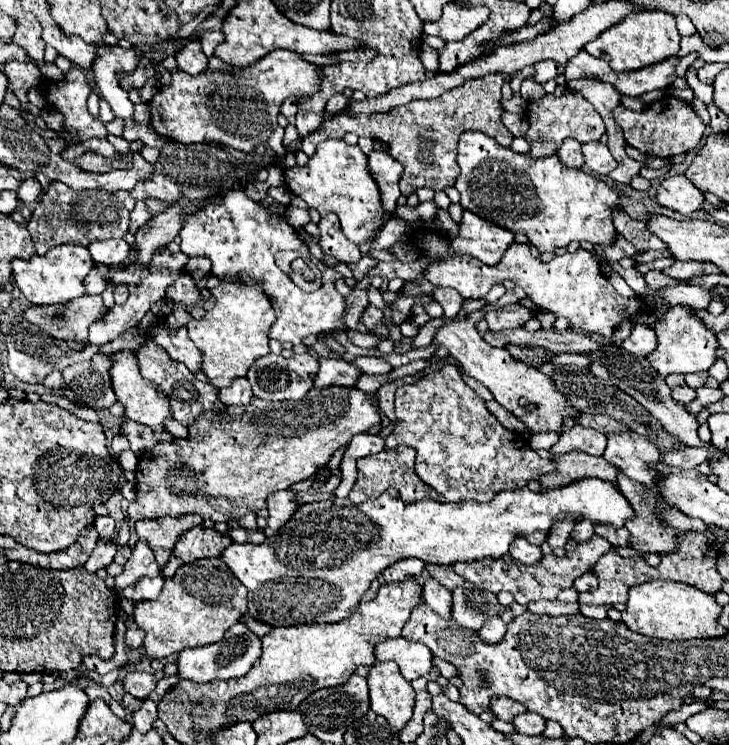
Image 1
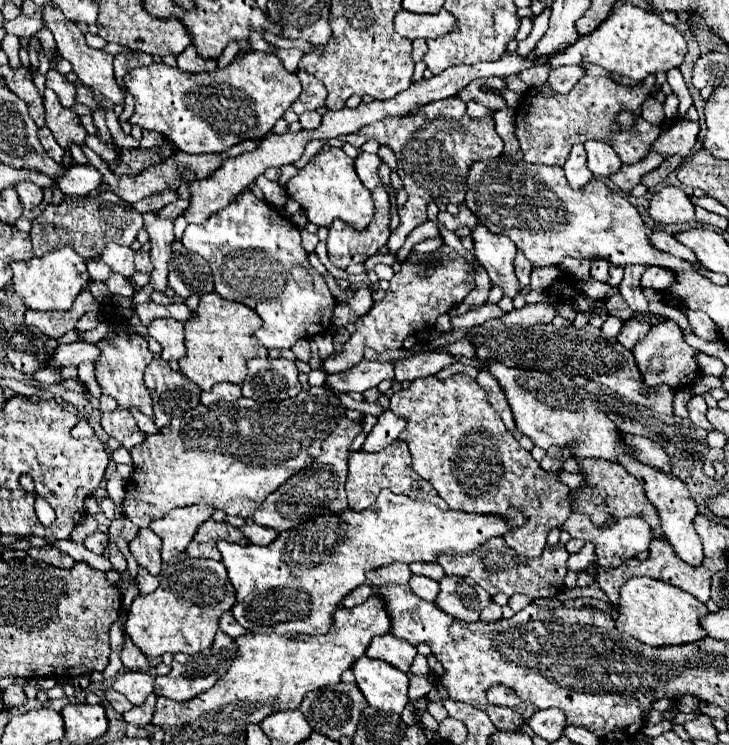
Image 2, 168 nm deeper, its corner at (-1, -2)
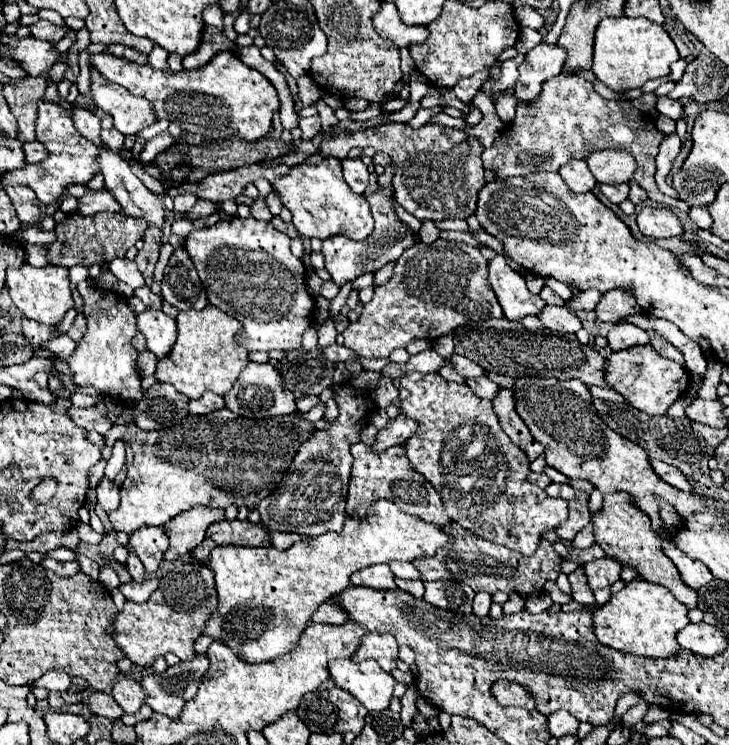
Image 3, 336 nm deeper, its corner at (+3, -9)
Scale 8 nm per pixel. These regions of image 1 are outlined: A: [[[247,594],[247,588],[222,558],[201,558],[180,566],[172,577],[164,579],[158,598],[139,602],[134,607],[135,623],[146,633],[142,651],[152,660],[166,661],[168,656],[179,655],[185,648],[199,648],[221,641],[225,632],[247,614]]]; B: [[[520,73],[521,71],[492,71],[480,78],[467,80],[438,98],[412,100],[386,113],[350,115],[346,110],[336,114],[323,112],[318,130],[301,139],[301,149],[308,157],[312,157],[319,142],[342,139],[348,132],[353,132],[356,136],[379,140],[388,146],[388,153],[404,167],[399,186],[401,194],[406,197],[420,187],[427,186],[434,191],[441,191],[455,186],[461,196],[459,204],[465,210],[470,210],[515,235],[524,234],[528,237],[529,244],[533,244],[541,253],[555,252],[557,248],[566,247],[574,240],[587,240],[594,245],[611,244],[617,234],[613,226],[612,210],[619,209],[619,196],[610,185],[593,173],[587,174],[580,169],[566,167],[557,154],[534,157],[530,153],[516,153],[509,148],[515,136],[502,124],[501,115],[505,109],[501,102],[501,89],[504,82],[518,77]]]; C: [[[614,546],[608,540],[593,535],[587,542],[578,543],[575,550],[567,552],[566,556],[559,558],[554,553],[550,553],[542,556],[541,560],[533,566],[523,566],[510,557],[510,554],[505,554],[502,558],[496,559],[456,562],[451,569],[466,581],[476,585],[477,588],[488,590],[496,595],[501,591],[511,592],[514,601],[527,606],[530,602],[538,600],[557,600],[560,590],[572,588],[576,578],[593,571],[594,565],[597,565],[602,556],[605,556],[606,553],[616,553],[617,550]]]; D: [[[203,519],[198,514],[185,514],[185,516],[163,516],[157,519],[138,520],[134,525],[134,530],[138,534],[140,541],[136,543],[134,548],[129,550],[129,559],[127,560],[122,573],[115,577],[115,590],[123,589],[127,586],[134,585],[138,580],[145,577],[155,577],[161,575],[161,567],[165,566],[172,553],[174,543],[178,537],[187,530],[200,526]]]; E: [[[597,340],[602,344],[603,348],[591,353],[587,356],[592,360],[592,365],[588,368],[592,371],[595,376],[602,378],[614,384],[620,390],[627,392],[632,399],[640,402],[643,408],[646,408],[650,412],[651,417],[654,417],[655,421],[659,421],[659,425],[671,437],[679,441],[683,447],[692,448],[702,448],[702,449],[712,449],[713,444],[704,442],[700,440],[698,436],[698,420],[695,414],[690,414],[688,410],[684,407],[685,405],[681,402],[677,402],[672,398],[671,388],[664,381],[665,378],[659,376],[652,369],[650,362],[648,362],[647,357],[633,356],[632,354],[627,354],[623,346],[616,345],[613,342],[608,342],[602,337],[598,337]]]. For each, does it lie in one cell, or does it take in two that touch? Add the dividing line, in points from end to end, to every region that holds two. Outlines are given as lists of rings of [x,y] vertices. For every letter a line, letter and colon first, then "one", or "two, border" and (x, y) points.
A: one
B: two, border (508, 147), (479, 129), (467, 129), (458, 138), (456, 160), (460, 171), (455, 185)
C: one
D: two, border (140, 541), (143, 541), (150, 548), (155, 561), (160, 567)
E: one

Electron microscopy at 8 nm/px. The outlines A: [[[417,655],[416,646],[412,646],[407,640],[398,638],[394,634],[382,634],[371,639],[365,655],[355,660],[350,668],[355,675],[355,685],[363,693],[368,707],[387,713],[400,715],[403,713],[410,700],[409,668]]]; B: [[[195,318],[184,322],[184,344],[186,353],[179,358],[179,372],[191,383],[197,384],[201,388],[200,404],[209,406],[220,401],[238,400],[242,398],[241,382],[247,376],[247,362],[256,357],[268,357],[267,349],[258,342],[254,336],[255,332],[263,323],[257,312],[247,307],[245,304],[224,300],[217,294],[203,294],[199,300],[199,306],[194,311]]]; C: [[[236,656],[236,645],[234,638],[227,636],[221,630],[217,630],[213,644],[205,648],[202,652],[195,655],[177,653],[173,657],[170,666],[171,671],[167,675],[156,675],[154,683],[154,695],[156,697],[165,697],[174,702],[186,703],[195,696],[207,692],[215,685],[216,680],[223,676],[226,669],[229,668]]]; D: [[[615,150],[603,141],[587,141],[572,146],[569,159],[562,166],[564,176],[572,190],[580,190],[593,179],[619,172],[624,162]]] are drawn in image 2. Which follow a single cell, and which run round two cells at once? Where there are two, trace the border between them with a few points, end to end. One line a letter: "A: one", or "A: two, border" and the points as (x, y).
A: two, border (365, 655), (371, 658), (382, 659), (408, 674)
B: two, border (240, 384), (227, 381), (217, 382), (208, 390), (202, 391)
C: one
D: two, border (584, 144), (587, 167), (594, 176)

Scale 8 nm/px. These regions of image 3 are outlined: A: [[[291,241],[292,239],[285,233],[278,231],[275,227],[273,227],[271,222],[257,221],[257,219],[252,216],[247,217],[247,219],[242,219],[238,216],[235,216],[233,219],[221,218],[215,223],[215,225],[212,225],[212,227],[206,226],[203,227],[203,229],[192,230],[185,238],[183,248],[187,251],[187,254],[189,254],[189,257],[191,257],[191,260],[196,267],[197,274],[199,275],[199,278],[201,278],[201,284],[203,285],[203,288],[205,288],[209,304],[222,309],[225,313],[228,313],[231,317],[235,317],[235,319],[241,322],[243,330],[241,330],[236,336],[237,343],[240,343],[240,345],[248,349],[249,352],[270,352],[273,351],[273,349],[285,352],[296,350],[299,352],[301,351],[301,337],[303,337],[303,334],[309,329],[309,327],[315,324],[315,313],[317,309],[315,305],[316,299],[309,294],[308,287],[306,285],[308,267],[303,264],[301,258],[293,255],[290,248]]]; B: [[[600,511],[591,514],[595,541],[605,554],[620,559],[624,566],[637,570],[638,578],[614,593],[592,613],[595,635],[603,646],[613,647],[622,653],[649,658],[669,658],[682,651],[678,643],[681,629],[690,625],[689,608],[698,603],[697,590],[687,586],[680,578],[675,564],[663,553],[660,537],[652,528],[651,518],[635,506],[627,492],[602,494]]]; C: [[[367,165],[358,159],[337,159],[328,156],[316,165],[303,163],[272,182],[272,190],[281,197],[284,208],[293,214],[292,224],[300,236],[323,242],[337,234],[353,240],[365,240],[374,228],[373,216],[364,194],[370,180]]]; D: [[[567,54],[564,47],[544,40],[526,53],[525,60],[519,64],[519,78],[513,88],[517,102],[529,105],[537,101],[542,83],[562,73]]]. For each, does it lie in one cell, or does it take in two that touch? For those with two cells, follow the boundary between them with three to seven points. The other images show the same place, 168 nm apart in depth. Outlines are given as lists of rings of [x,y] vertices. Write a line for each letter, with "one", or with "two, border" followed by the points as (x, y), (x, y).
A: one
B: two, border (638, 578), (662, 584), (678, 600), (690, 607)
C: two, border (341, 160), (340, 167), (344, 181), (356, 193), (363, 194)
D: one

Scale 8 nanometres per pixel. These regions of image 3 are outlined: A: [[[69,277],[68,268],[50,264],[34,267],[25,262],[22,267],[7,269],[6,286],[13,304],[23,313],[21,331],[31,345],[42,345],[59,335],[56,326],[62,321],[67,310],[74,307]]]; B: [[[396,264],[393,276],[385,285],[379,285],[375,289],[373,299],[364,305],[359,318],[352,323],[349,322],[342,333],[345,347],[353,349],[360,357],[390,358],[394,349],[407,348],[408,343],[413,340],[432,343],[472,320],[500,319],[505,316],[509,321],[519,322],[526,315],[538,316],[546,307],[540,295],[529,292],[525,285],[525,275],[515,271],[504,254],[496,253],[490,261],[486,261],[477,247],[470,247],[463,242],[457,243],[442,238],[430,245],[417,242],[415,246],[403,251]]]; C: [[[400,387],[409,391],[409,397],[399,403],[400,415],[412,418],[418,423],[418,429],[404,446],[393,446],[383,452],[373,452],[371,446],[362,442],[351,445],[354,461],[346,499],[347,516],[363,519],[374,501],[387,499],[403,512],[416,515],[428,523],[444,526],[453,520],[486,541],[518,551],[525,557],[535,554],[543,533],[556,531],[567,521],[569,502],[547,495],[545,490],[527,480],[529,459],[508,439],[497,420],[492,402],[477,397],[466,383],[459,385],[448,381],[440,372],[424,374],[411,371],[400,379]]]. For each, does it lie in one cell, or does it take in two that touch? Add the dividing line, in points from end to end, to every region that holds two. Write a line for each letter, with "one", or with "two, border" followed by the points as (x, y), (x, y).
A: two, border (24, 317), (26, 316), (36, 322), (55, 326)
B: two, border (488, 261), (488, 283), (504, 315)
C: two, border (404, 445), (408, 461), (438, 493), (444, 511), (452, 519)

